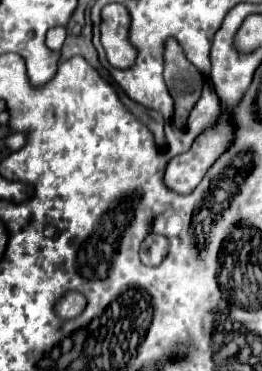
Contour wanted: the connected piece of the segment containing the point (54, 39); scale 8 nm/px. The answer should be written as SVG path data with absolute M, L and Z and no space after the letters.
M51 28L47 32L47 46L51 50L61 50L61 46L65 42L65 36L67 36L67 30L65 28Z

